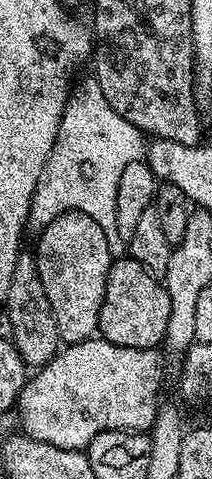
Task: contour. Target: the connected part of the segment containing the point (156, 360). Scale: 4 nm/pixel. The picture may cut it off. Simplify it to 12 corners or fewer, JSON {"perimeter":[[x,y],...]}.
{"perimeter":[[100,338],[26,379],[19,428],[60,448],[152,429],[161,356]]}

